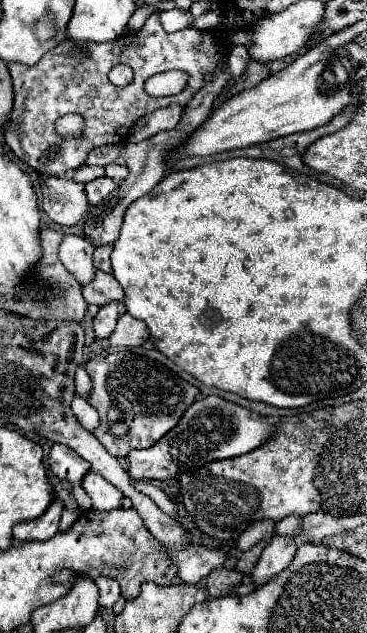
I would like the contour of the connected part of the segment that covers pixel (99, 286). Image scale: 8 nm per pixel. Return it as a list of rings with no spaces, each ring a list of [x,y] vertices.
[[[97,269],[93,281],[83,285],[83,297],[87,303],[101,307],[109,301],[117,301],[117,303],[123,301],[125,293],[123,293],[123,287],[117,283],[117,279],[111,273]]]

